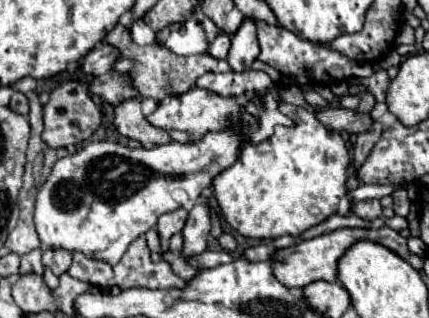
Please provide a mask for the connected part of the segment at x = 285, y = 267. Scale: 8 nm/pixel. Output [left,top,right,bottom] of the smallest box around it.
[270,227,408,289]

